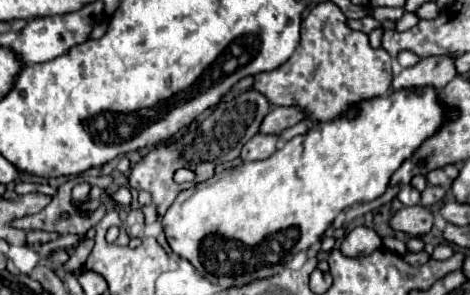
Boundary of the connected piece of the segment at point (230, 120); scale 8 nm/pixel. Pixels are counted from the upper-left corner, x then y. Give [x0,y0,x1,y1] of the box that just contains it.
[129,89,271,215]

